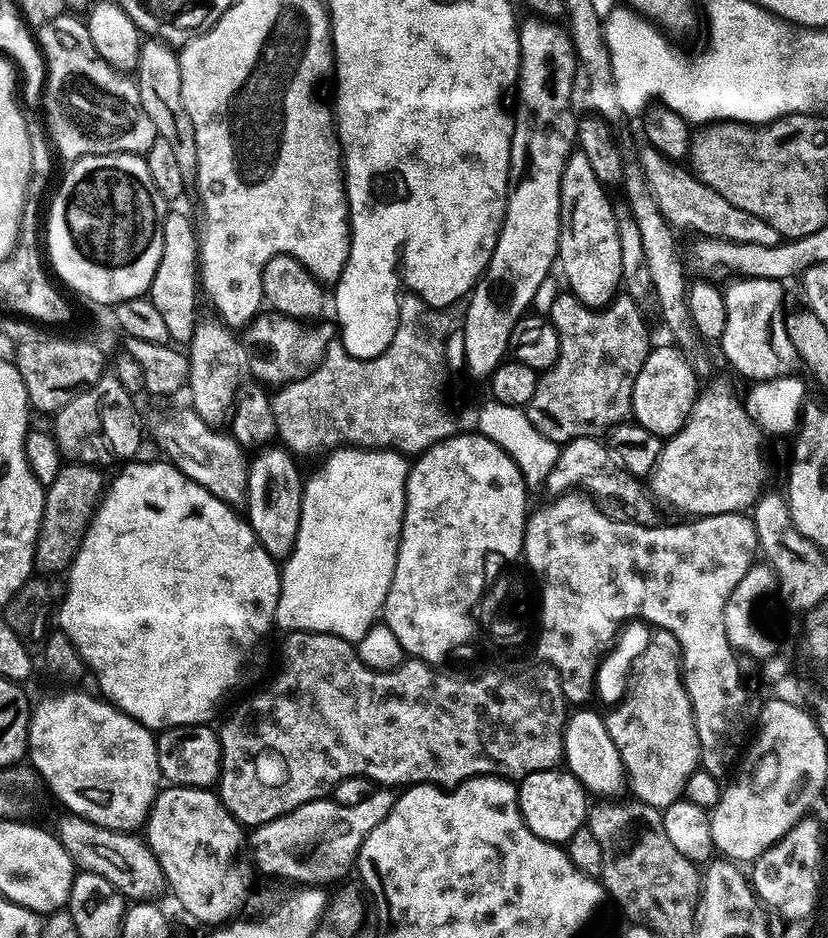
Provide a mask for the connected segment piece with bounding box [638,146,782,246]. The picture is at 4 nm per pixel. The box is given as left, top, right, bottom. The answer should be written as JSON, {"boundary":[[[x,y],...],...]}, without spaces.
{"boundary":[[[654,147],[644,148],[638,155],[638,161],[652,187],[660,212],[673,229],[688,228],[707,239],[730,240],[743,244],[774,246],[781,243],[782,237],[768,222],[747,213],[746,210],[731,206],[726,198],[712,187],[706,187],[685,165],[682,167],[681,163],[663,156]]]}

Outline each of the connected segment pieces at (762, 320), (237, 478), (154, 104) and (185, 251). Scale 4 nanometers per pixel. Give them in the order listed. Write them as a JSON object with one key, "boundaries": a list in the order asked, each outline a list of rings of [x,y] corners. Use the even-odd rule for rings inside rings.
{"boundaries":[[[[737,279],[726,288],[726,330],[718,341],[724,359],[736,372],[749,376],[749,381],[774,380],[787,376],[798,364],[796,347],[790,340],[786,311],[784,312],[784,288],[779,280]]],[[[184,406],[181,412],[176,412],[173,416],[166,417],[157,426],[156,444],[168,455],[165,457],[181,474],[194,482],[198,482],[206,490],[210,490],[210,494],[214,494],[222,502],[233,506],[240,506],[247,501],[249,453],[227,431],[208,424],[197,412],[192,411],[191,407]]],[[[145,39],[140,45],[134,81],[142,98],[142,110],[146,110],[150,122],[154,122],[156,135],[170,142],[170,150],[182,170],[182,178],[185,182],[195,181],[198,142],[194,142],[194,122],[190,122],[190,114],[186,114],[186,106],[182,102],[182,74],[177,49],[162,40]]],[[[165,211],[162,222],[162,258],[158,258],[158,270],[154,270],[150,299],[162,317],[169,341],[176,346],[187,346],[192,341],[198,323],[196,288],[198,292],[200,241],[197,225],[196,228],[192,225],[186,213]]]]}

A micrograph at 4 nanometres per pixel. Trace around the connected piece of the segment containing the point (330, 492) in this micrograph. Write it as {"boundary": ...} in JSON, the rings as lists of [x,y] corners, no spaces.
{"boundary":[[[350,448],[335,449],[323,457],[324,465],[304,480],[304,497],[302,498],[302,510],[298,522],[298,538],[294,542],[292,552],[283,561],[280,573],[280,597],[274,613],[274,624],[277,629],[284,628],[285,633],[290,632],[321,632],[322,634],[334,634],[343,640],[353,642],[360,640],[366,630],[370,630],[381,619],[386,602],[386,594],[390,590],[390,582],[394,574],[394,566],[398,558],[398,546],[402,534],[402,518],[406,506],[406,482],[408,481],[409,461],[401,453],[378,448]]]}

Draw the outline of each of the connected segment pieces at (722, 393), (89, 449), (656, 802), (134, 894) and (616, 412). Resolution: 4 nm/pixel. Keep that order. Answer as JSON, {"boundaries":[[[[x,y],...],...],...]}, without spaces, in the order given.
{"boundaries":[[[[716,376],[697,393],[695,406],[682,430],[665,441],[650,477],[651,489],[658,498],[660,496],[690,516],[699,518],[724,513],[745,513],[756,505],[766,490],[764,486],[768,480],[768,468],[762,439],[762,429],[750,416],[747,405],[741,395],[739,398],[733,382],[726,376]]],[[[108,370],[92,387],[79,391],[68,405],[55,413],[56,420],[50,425],[52,436],[61,457],[73,464],[95,464],[105,466],[115,460],[128,462],[140,448],[144,432],[140,429],[140,416],[136,413],[133,393],[118,382],[115,371]]],[[[662,630],[655,635],[651,648],[644,652],[637,663],[637,678],[633,681],[632,690],[628,703],[618,705],[604,716],[604,725],[614,746],[618,746],[627,787],[630,792],[632,788],[636,795],[633,797],[639,803],[663,810],[683,797],[690,774],[700,768],[700,743],[692,717],[692,703],[684,685],[680,643],[676,641],[674,634]]],[[[64,814],[60,825],[54,828],[55,835],[60,838],[60,845],[70,854],[73,864],[77,869],[102,874],[106,882],[110,882],[129,901],[152,902],[166,892],[164,871],[153,854],[151,848],[139,835],[131,832],[111,832],[109,828],[103,828],[92,824],[86,818]]],[[[567,290],[561,291],[554,298],[550,319],[558,330],[560,353],[554,366],[537,379],[534,398],[530,398],[526,405],[530,422],[553,443],[563,446],[574,438],[603,437],[632,416],[634,378],[638,378],[638,370],[642,370],[650,351],[648,328],[636,304],[639,303],[627,294],[617,295],[603,310],[586,307]]]]}

